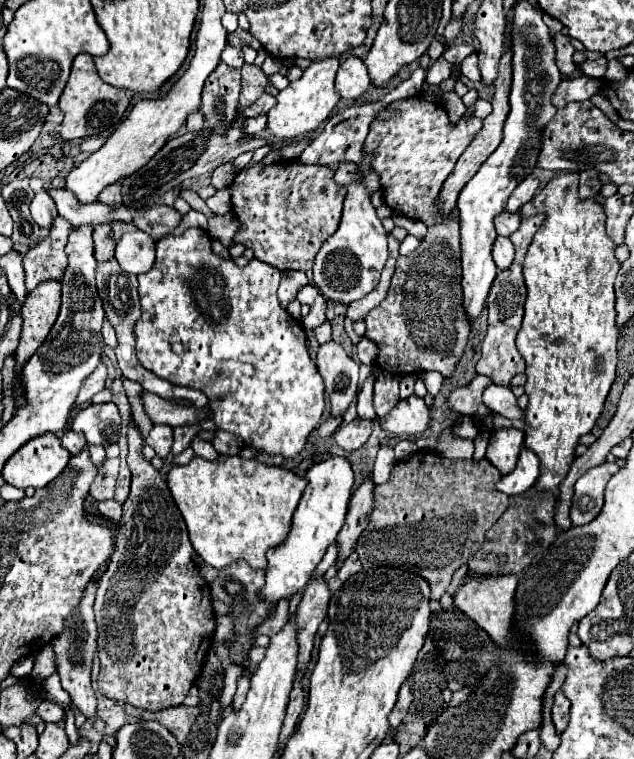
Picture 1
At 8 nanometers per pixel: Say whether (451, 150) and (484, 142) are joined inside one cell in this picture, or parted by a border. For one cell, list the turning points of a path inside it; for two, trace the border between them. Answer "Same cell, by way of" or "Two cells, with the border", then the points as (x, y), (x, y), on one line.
Two cells, with the border (441, 204), (440, 194), (442, 193), (444, 182), (454, 171), (456, 162), (464, 153), (464, 150), (472, 143), (476, 134), (482, 129), (483, 120)

